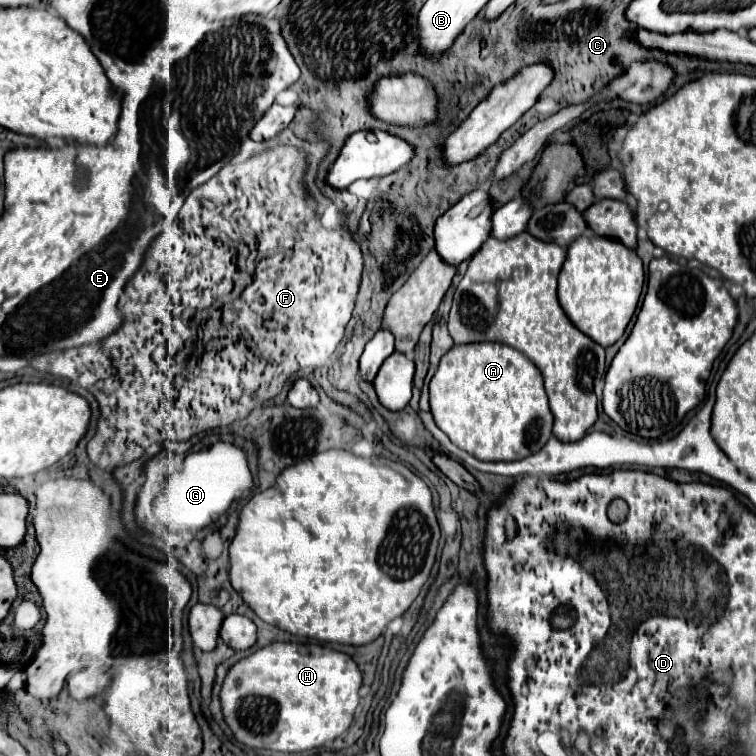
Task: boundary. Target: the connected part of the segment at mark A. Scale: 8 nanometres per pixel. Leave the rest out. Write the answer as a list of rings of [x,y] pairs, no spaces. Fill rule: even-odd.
[[[491,341],[455,345],[441,357],[439,369],[429,383],[431,413],[435,423],[463,451],[481,461],[517,461],[537,453],[553,435],[553,413],[549,409],[541,371],[521,351]]]

